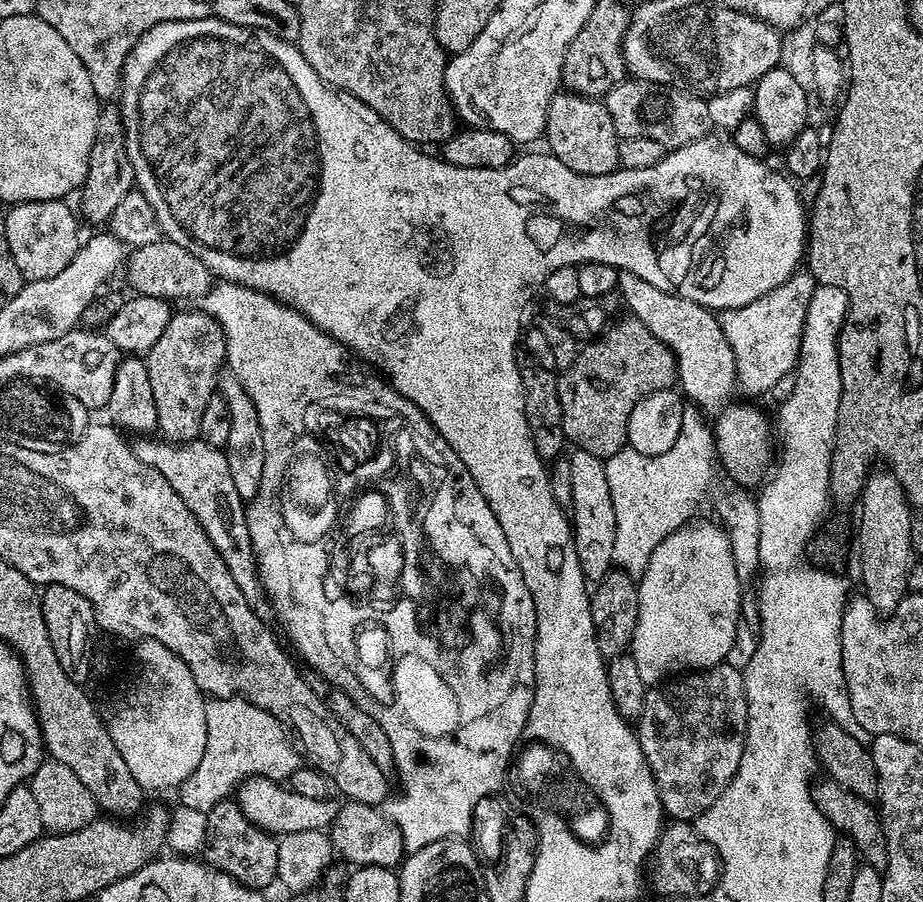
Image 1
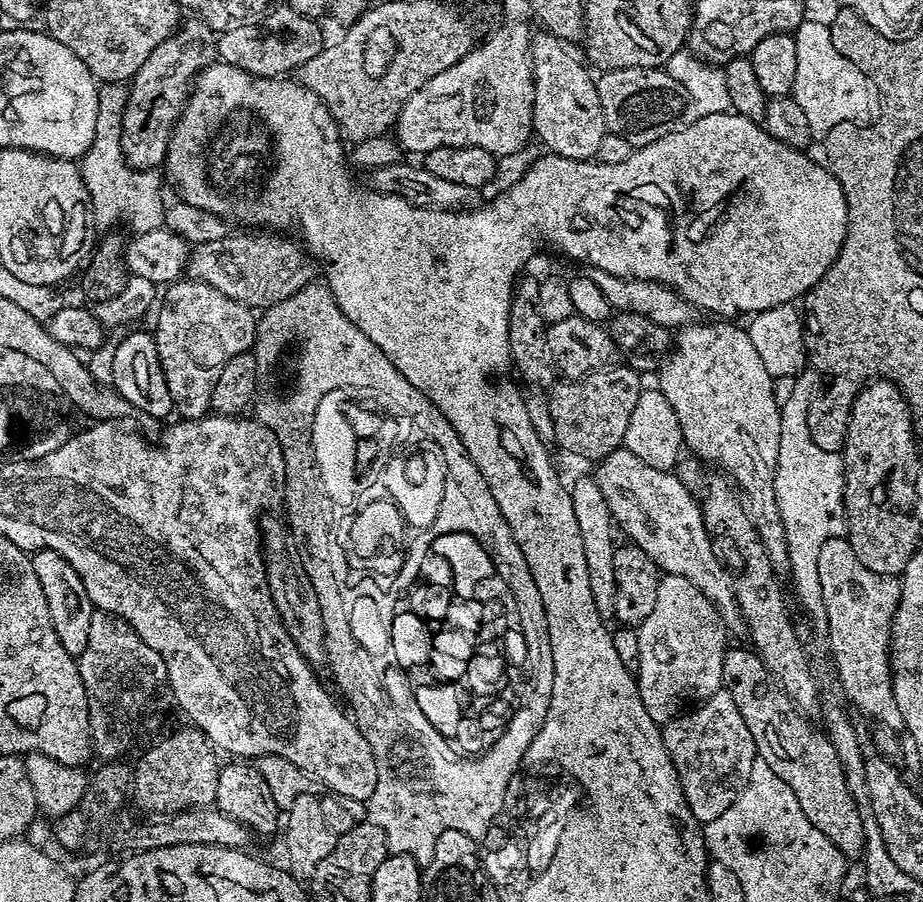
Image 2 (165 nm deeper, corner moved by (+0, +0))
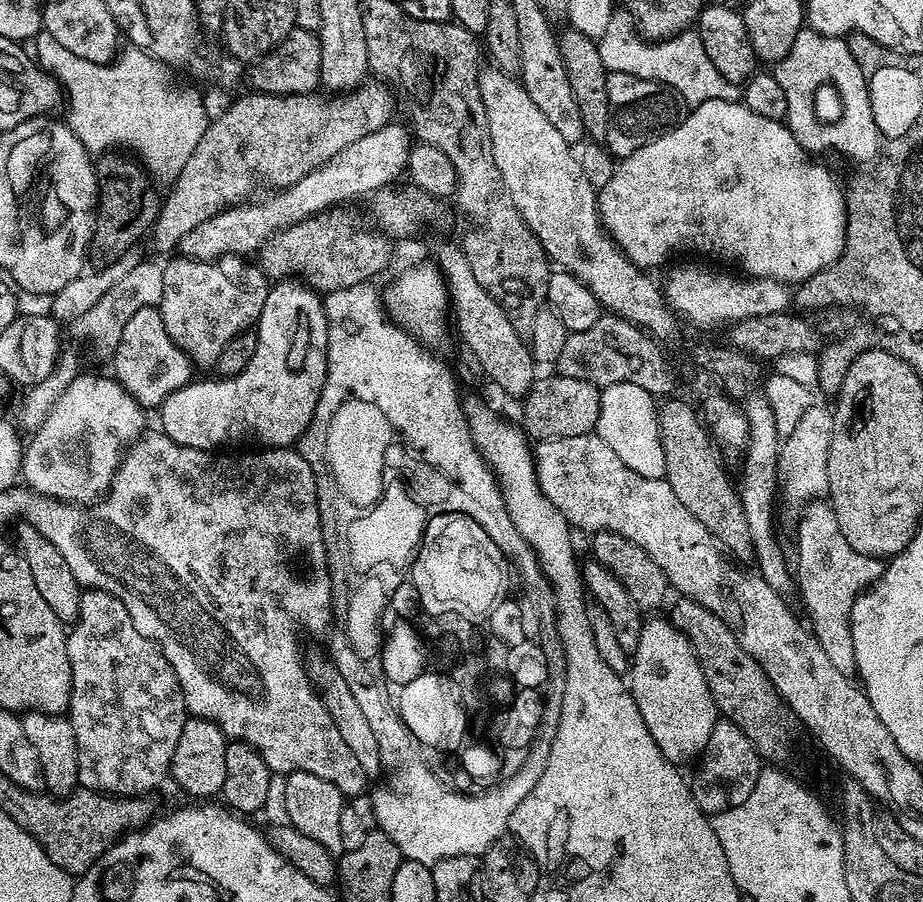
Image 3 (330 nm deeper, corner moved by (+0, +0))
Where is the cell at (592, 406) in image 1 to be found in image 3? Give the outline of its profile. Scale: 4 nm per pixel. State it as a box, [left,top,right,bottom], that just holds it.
[522,374,601,442]

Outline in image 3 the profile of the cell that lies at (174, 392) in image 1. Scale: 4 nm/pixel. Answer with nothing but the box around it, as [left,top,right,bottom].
[159,255,270,369]

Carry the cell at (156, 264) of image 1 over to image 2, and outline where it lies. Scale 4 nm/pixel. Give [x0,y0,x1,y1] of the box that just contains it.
[186,234,313,310]

